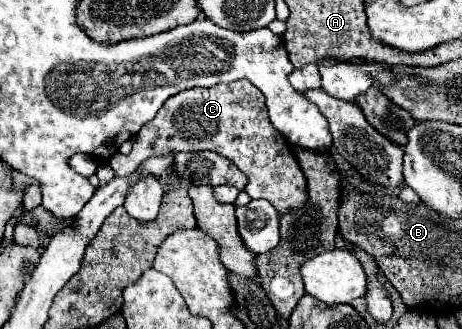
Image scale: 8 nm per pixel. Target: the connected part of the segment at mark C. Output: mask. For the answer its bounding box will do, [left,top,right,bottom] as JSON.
[108,80,308,214]

